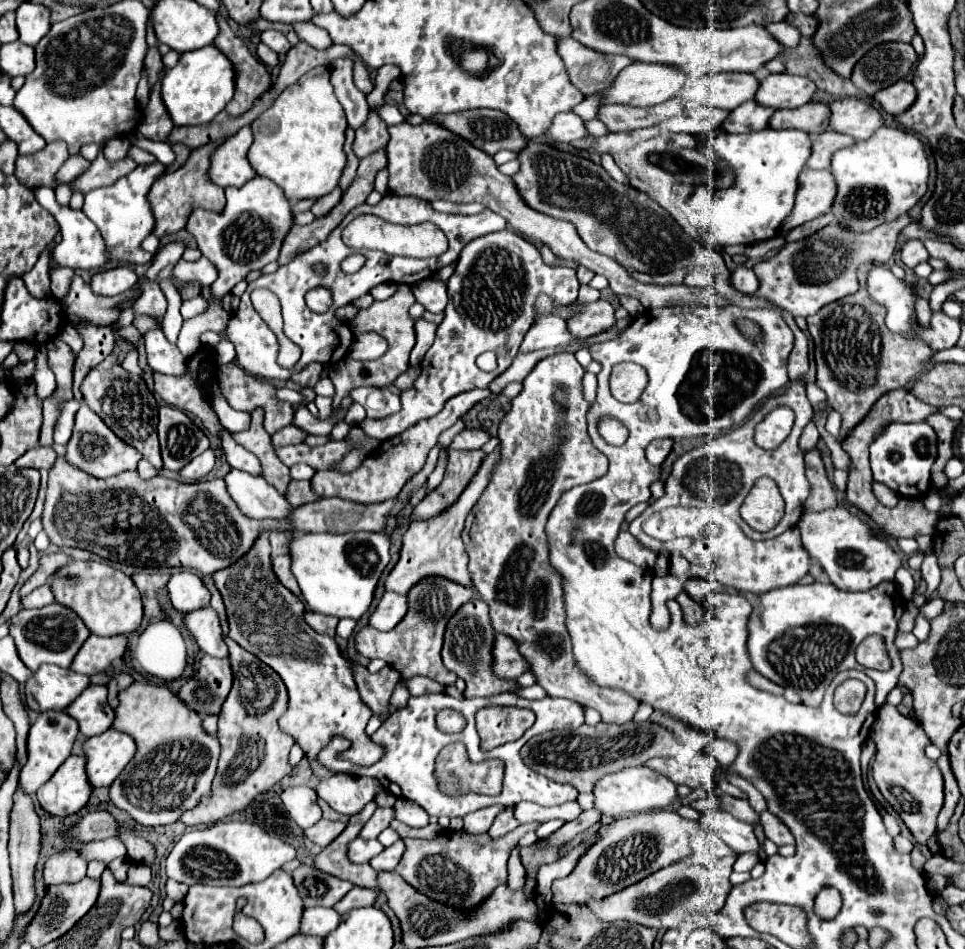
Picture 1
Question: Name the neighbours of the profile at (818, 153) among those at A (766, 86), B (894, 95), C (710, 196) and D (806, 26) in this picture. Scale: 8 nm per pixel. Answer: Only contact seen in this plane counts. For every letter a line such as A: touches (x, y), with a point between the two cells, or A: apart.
A: apart
B: apart
C: touches (809, 152)
D: apart

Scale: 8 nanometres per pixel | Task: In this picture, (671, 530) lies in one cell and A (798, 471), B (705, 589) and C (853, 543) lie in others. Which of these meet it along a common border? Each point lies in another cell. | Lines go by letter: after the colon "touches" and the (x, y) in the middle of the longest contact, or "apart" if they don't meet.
A: touches (702, 506)
B: touches (713, 581)
C: touches (801, 542)

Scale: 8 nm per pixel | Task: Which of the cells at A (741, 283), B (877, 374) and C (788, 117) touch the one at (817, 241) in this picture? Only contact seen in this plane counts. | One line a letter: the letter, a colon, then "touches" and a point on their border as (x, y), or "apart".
A: touches (757, 279)
B: touches (842, 296)
C: apart

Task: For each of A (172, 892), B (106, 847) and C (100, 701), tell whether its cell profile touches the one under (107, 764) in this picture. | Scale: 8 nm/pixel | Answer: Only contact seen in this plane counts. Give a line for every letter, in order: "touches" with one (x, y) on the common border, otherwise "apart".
A: apart
B: apart
C: touches (100, 733)

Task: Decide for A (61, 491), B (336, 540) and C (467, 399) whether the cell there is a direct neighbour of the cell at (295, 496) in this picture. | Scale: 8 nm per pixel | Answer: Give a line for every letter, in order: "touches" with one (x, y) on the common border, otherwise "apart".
A: touches (305, 502)
B: apart
C: touches (312, 490)

